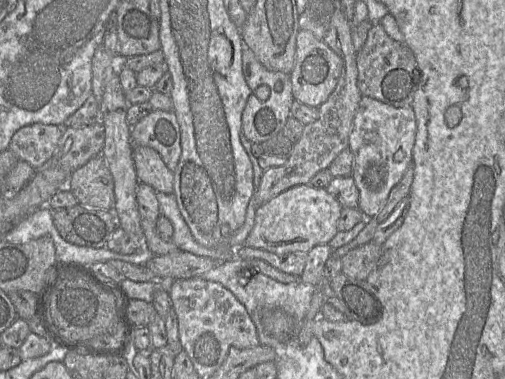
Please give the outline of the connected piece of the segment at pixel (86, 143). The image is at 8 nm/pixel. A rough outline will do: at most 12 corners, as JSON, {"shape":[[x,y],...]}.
{"shape":[[101,122],[63,128],[42,168],[73,171],[102,153]]}

